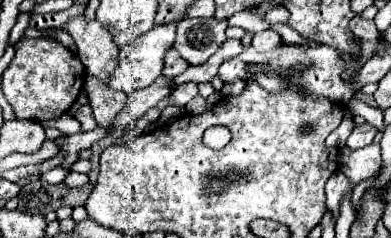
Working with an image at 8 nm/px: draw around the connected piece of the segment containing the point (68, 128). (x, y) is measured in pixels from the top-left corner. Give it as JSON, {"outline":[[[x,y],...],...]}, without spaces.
{"outline":[[[63,114],[61,118],[57,120],[49,120],[47,122],[40,122],[43,128],[53,127],[57,130],[61,130],[63,134],[75,134],[75,132],[81,132],[81,122],[75,120],[75,118],[69,118],[69,114]]]}

